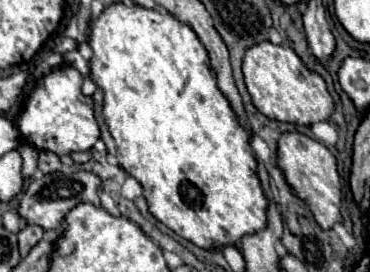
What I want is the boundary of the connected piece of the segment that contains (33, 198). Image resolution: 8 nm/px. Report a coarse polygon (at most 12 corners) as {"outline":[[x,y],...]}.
{"outline":[[94,172],[36,174],[18,214],[60,230],[84,202],[100,206]]}

